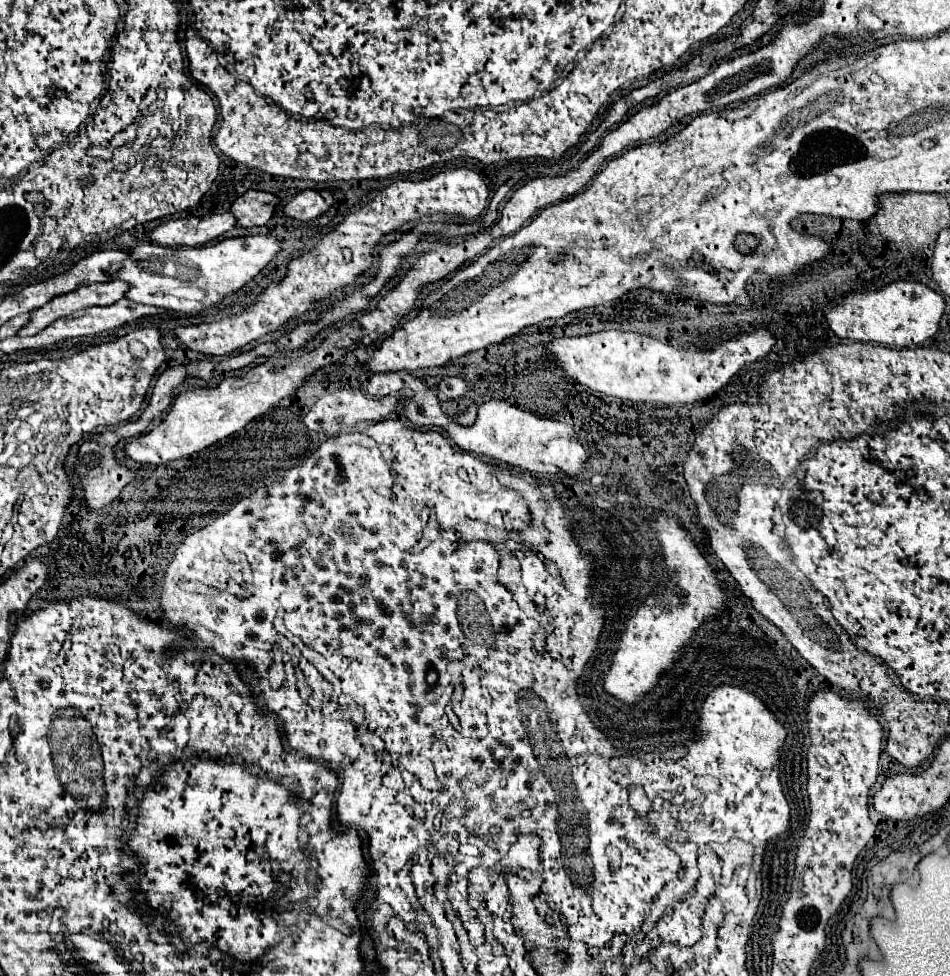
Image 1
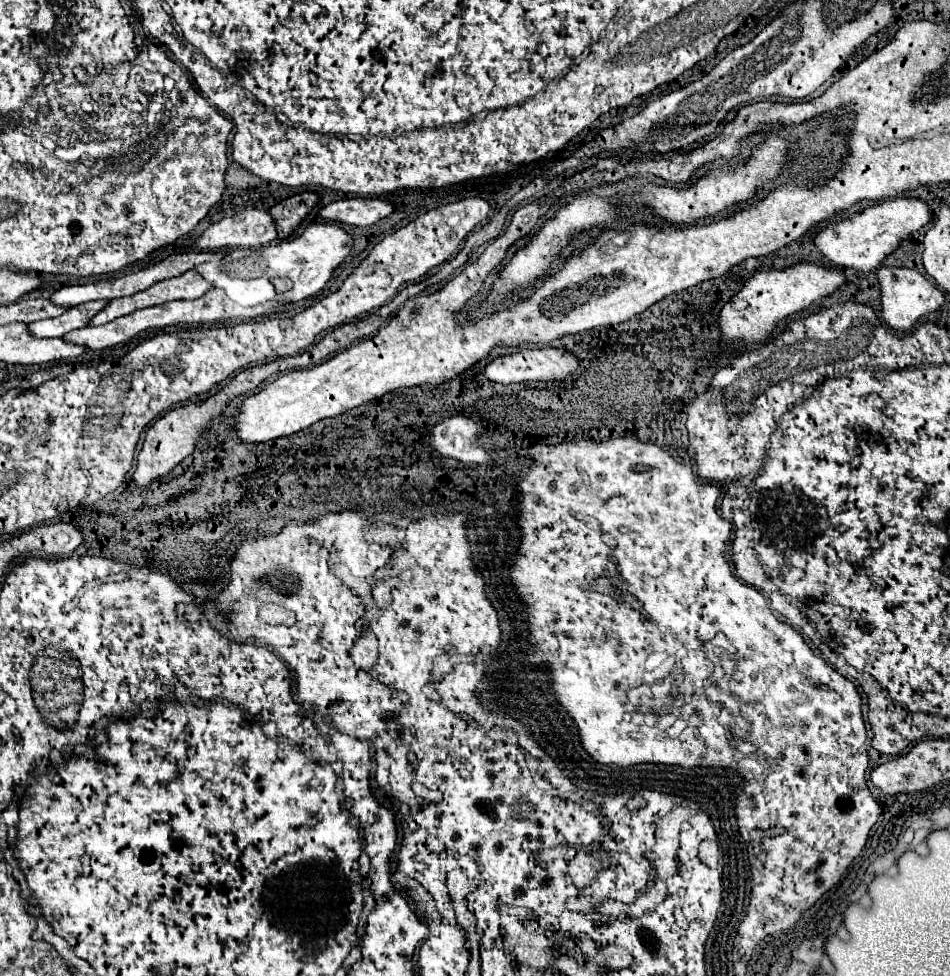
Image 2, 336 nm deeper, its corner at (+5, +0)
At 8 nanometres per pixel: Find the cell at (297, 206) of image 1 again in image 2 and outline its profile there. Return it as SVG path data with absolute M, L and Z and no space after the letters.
M352 197L352 199L340 199L334 203L324 205L318 215L326 221L338 221L346 225L372 225L378 219L384 219L394 211L392 203L386 199L374 199L374 197Z

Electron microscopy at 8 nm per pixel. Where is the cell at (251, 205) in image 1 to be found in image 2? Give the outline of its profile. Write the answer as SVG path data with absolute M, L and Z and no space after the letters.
M298 193L276 203L268 213L272 215L278 231L278 239L286 239L318 203L316 193Z

